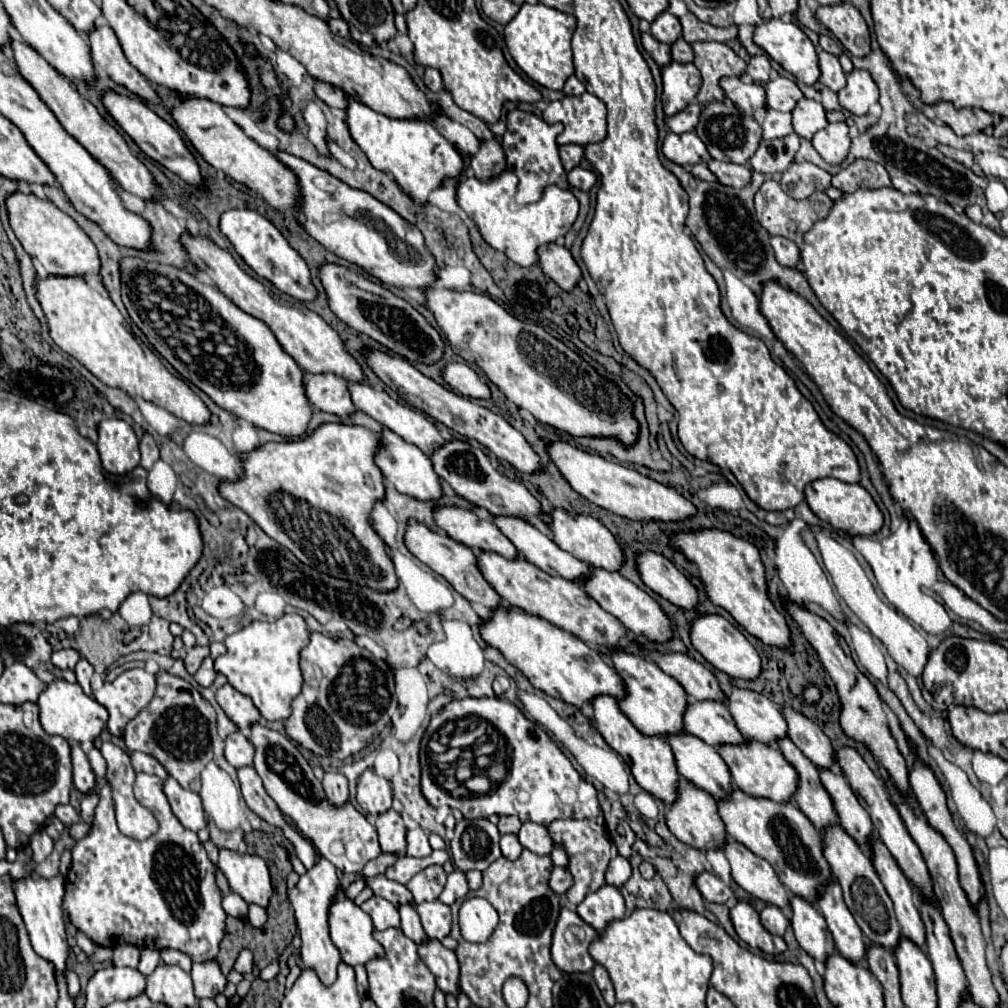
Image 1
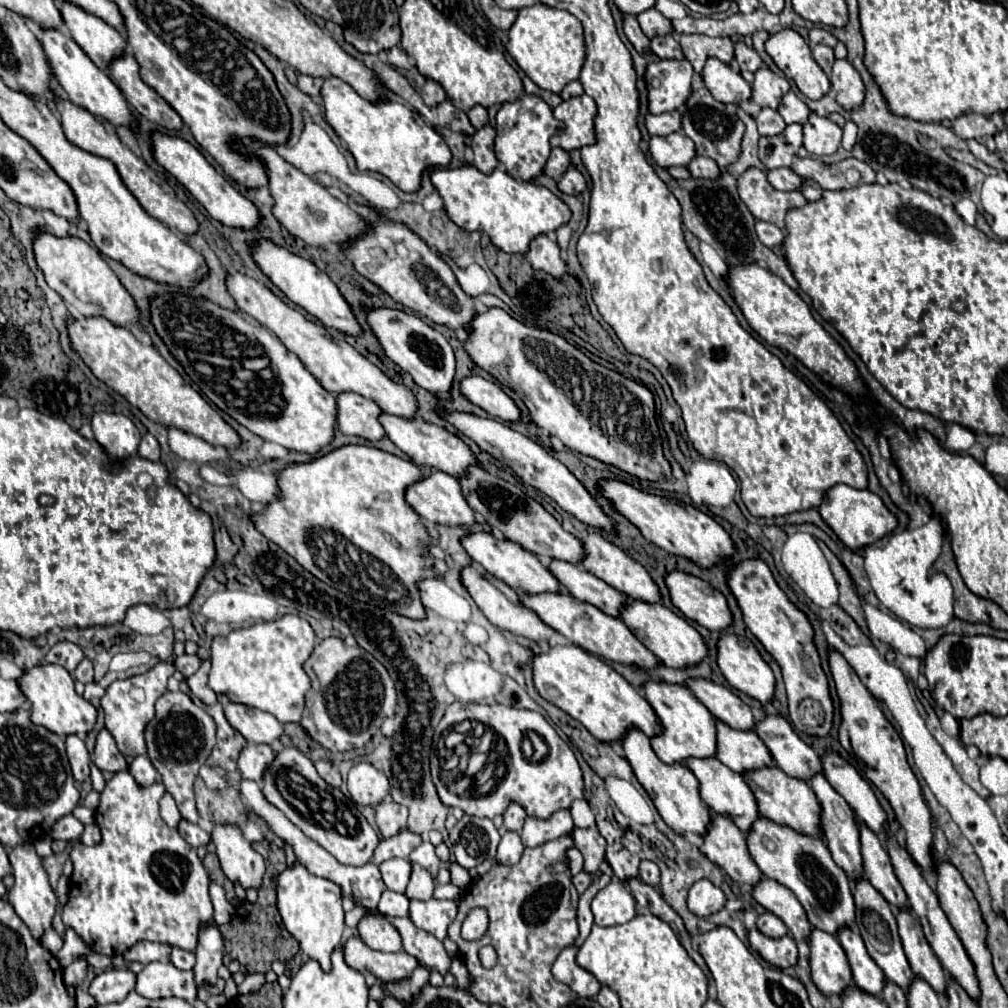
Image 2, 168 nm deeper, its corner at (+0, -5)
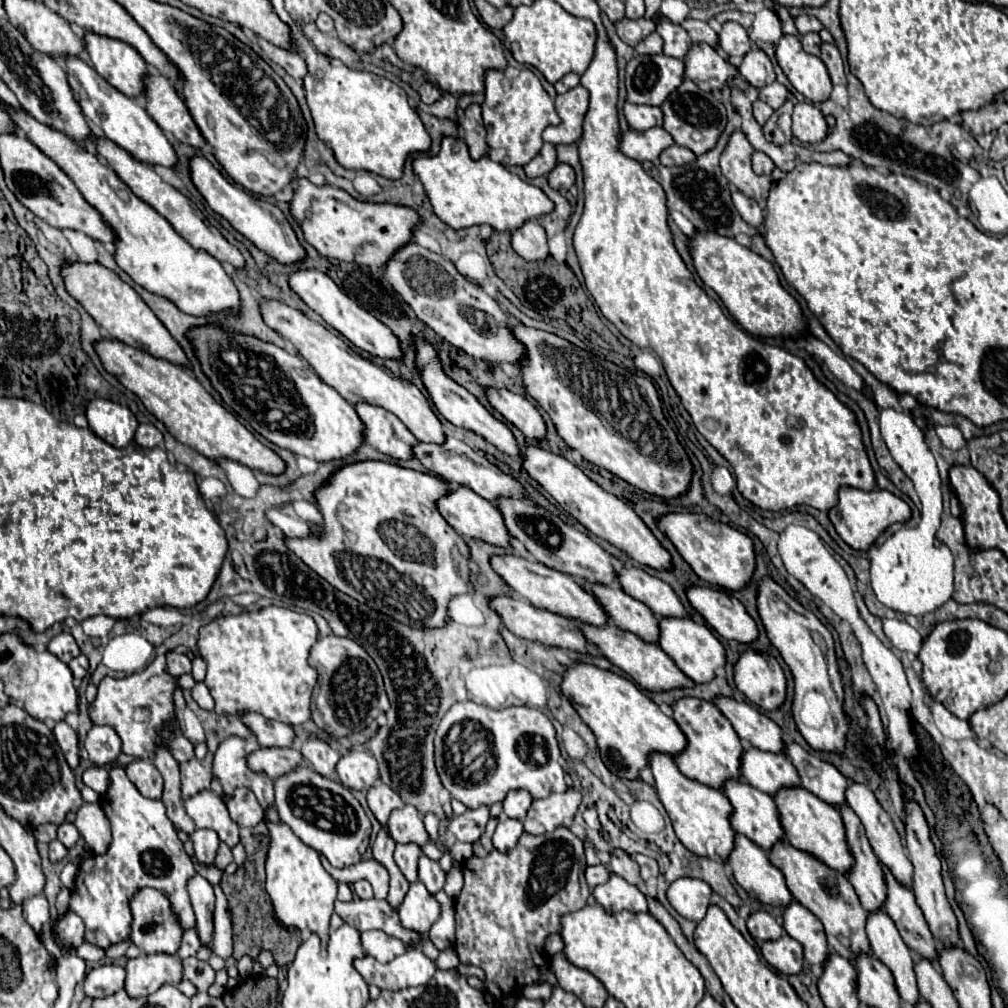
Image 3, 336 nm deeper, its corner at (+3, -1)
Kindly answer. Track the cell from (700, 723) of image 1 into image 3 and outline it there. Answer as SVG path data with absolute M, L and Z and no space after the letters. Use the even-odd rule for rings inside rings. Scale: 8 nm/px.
M758 748L744 752L742 778L768 796L776 796L780 788L800 786L798 770L792 766L788 756L762 752Z

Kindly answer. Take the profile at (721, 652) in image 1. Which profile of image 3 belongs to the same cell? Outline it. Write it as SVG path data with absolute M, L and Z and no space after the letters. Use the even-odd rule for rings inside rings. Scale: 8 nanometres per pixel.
M746 650L734 666L734 680L738 690L762 710L776 710L786 700L786 676L774 656L766 660L762 654Z

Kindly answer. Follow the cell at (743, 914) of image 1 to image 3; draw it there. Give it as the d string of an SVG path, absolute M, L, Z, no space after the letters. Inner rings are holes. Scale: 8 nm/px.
M784 934L778 940L770 940L762 944L762 956L764 960L780 974L790 976L790 974L800 974L802 972L802 962L804 962L804 952L802 944Z

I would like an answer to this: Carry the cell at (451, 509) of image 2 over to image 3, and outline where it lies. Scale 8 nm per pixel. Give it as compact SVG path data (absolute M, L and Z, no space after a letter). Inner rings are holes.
M456 486L454 490L450 490L450 494L440 498L438 510L446 518L446 522L450 522L450 526L454 526L454 530L458 530L462 536L478 538L482 542L488 542L488 544L500 546L500 548L510 546L512 536L510 536L508 528L504 526L504 518L500 514L500 510L492 502L478 498L478 494L474 494L472 490L466 490L466 486Z

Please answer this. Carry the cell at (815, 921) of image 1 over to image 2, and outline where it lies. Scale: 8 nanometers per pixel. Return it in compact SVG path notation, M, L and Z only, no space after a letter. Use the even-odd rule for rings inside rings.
M813 928L809 934L809 962L815 986L825 994L841 994L853 984L847 956L835 934Z

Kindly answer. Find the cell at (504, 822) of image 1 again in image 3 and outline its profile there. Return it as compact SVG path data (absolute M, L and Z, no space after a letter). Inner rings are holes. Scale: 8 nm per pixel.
M512 790L508 792L508 796L504 798L504 814L508 818L518 818L518 820L524 820L526 818L526 812L532 804L532 796L530 792L526 790Z

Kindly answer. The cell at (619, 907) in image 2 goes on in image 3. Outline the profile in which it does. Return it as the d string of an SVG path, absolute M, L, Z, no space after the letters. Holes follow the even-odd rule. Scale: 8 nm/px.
M612 874L610 882L594 888L594 900L602 904L608 912L620 912L620 910L648 912L646 896L634 884L628 884L618 874Z

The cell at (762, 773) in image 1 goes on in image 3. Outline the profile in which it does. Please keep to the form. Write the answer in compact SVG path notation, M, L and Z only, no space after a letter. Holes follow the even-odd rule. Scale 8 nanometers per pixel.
M804 788L780 790L774 802L778 806L778 812L782 814L782 826L786 830L786 842L790 846L816 856L820 862L824 862L828 868L840 874L850 872L850 868L854 866L854 856L846 842L844 822L840 818L840 812L834 806L822 802L820 798L816 798L814 794L810 794Z

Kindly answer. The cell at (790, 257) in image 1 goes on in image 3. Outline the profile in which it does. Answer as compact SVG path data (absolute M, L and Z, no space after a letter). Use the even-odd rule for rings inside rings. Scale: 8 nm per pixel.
M732 190L732 204L736 206L736 210L740 212L740 216L754 228L758 228L762 224L764 212L758 206L758 202L754 202L752 198L744 196L740 190Z

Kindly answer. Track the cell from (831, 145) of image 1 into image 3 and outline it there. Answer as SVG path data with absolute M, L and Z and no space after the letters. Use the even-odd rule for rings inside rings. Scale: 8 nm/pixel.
M796 102L792 112L792 134L800 142L820 142L826 136L828 124L820 108L810 102Z

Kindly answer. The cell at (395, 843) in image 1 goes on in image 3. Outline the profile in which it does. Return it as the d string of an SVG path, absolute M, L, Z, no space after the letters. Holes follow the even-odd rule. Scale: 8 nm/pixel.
M376 782L376 784L368 790L366 798L368 798L368 808L372 810L372 814L376 816L376 820L378 820L380 824L386 824L386 822L388 822L388 816L390 816L390 812L392 812L394 808L404 806L404 802L400 800L398 792L394 792L394 790L392 790L388 784L384 784L384 782Z

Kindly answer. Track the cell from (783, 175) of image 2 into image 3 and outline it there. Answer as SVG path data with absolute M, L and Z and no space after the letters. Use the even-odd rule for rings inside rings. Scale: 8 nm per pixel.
M754 152L752 154L752 170L756 174L770 174L774 170L774 162L770 162L770 158L762 152Z

